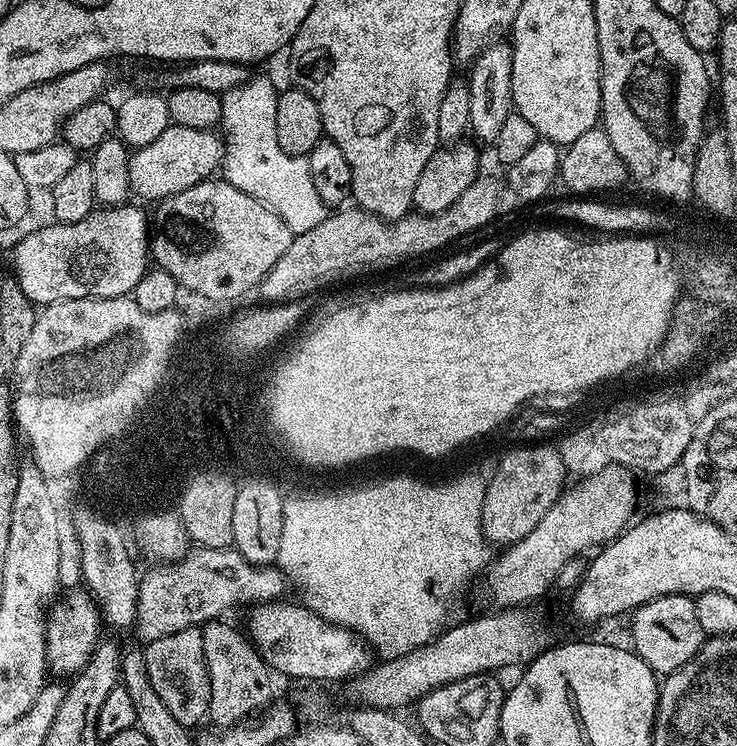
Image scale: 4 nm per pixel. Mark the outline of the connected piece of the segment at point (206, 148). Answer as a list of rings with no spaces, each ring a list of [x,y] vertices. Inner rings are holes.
[[[169,123],[169,126],[166,130],[162,130],[162,134],[158,134],[158,138],[154,138],[154,142],[150,142],[150,146],[142,146],[141,148],[135,149],[131,153],[132,161],[130,162],[130,186],[132,187],[132,192],[135,195],[140,195],[144,200],[152,200],[151,202],[159,202],[161,200],[166,199],[167,196],[173,196],[174,194],[178,194],[182,190],[190,190],[190,186],[198,186],[198,182],[202,182],[203,180],[209,179],[213,175],[212,172],[221,167],[224,162],[224,142],[219,131],[203,128],[203,130],[194,130],[190,126],[182,126],[181,124]]]

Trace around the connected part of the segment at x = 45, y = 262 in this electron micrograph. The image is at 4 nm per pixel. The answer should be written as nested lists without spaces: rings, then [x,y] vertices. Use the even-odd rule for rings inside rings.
[[[132,202],[97,207],[86,218],[82,218],[82,222],[53,222],[32,229],[34,230],[29,236],[24,236],[17,242],[16,249],[12,252],[12,268],[16,271],[16,284],[22,286],[22,294],[26,294],[26,298],[36,306],[78,298],[129,295],[150,267],[150,220]]]

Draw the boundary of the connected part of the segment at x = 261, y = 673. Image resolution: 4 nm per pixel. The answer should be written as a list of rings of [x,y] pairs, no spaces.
[[[217,618],[208,621],[202,628],[202,650],[206,650],[206,662],[210,674],[210,694],[212,695],[207,719],[213,720],[216,723],[213,725],[217,729],[231,728],[234,724],[245,723],[273,703],[274,673],[272,669],[260,657],[256,645],[243,631],[240,633],[234,625],[223,624],[224,622],[223,619]]]

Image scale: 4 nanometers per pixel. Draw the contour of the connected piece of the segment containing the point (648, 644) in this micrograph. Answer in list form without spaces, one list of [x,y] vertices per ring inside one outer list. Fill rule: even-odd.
[[[663,596],[657,600],[651,600],[635,609],[631,613],[630,619],[632,619],[631,647],[643,658],[646,666],[650,666],[660,678],[678,670],[683,664],[688,664],[690,658],[694,658],[694,654],[698,654],[698,650],[704,645],[706,639],[706,634],[698,622],[696,600],[691,596]]]

